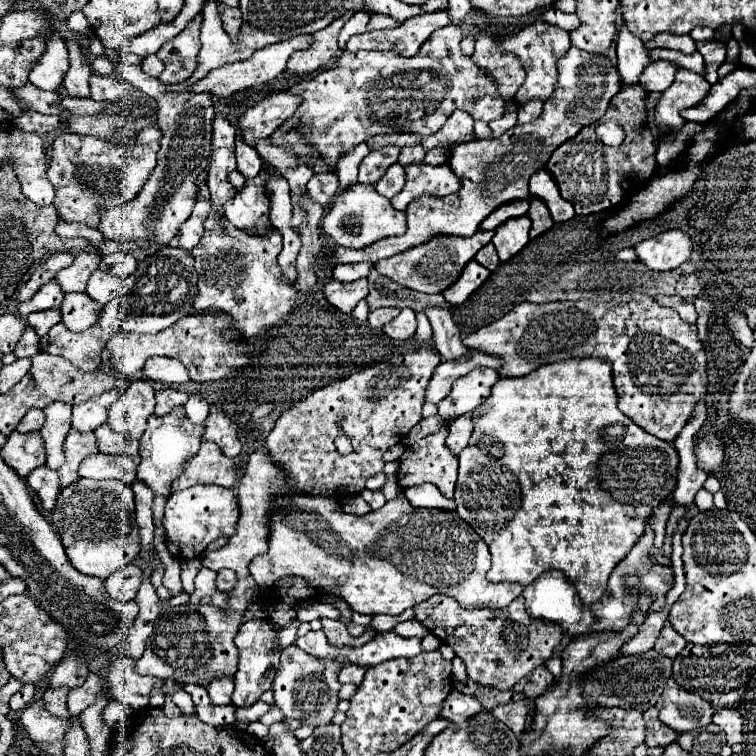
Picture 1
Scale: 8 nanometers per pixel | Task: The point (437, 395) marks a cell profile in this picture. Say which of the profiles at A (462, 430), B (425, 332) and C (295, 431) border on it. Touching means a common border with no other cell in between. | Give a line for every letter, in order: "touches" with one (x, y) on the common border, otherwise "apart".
A: apart
B: apart
C: touches (429, 381)

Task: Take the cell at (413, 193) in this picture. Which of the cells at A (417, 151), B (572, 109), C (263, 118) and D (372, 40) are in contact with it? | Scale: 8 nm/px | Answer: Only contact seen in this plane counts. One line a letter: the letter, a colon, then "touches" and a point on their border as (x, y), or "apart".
A: touches (413, 163)
B: touches (445, 195)
C: apart
D: apart

